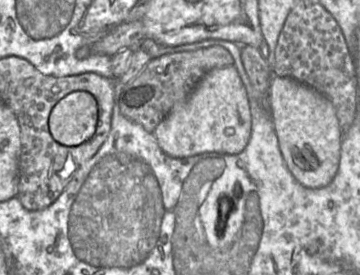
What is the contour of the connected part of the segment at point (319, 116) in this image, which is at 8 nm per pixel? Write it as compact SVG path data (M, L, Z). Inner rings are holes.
M273 75L270 103L279 147L292 175L308 188L327 186L337 173L343 141L332 102L303 83L289 77Z

